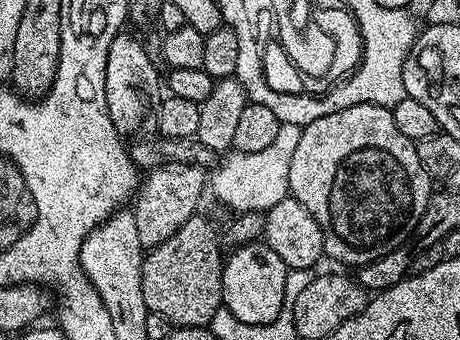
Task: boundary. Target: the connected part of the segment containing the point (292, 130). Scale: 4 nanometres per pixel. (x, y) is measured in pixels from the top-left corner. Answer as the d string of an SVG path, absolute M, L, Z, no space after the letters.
M281 122L272 145L261 151L231 152L218 163L212 171L213 178L209 186L213 188L216 198L231 208L234 213L266 212L283 201L289 194L289 165L293 153L300 142L302 127L295 123Z

